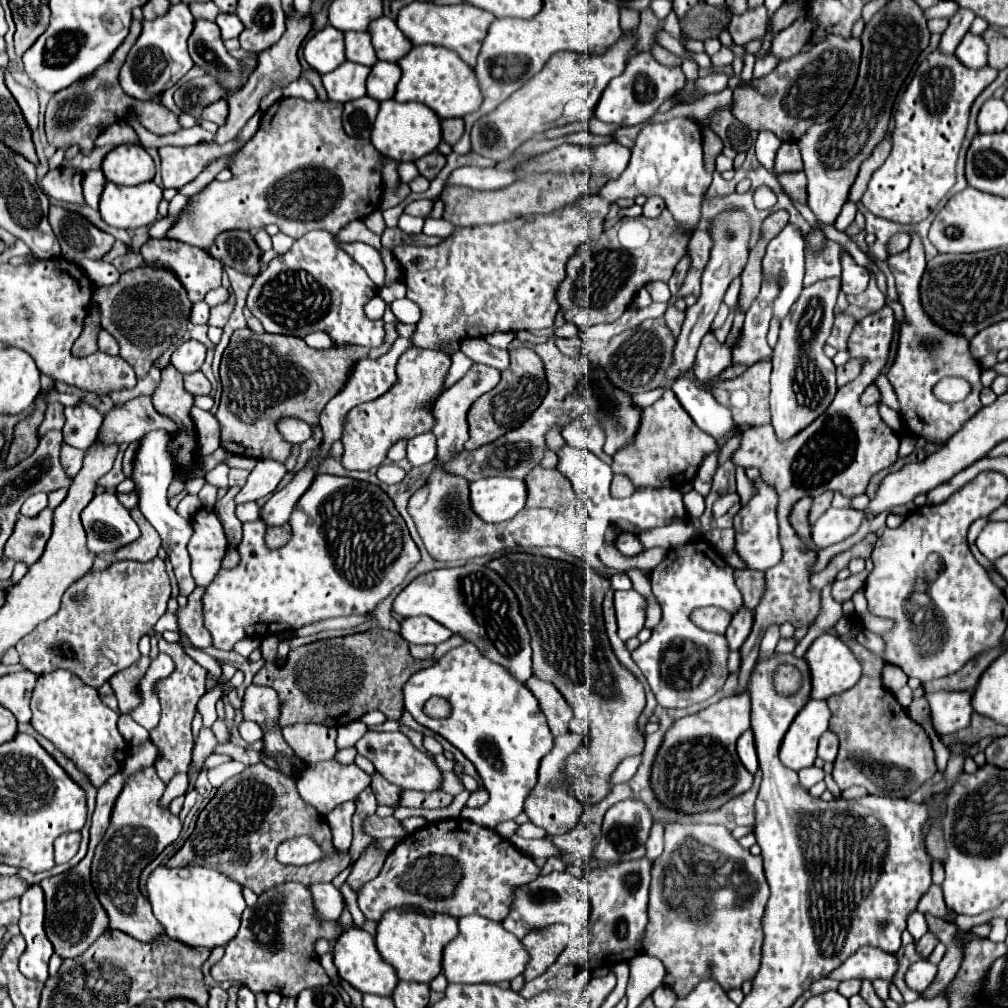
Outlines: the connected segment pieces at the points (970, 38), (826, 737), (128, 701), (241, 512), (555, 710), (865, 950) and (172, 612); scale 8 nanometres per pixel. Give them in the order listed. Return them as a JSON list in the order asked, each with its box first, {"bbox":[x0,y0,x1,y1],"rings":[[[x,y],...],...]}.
[{"bbox":[956,33,986,69],"rings":[[[968,33],[962,43],[958,45],[956,49],[956,57],[960,59],[960,63],[964,67],[970,67],[970,69],[982,69],[986,67],[986,43],[980,39],[980,35],[972,35]]]},{"bbox":[818,731,838,763],"rings":[[[826,731],[818,743],[818,757],[824,763],[832,763],[836,759],[836,753],[838,753],[838,739],[834,737],[832,731]]]},{"bbox":[110,657,150,713],"rings":[[[140,657],[134,665],[118,671],[116,675],[110,677],[110,687],[114,689],[116,697],[118,697],[118,705],[122,713],[128,713],[130,709],[134,709],[140,703],[140,695],[134,693],[138,681],[142,679],[142,675],[146,673],[150,665],[150,657]]]},{"bbox":[236,501,260,523],"rings":[[[250,501],[250,503],[242,503],[242,505],[236,505],[236,517],[246,523],[246,521],[256,521],[260,517],[260,507]]]},{"bbox":[526,675,574,737],"rings":[[[534,675],[528,679],[526,685],[536,695],[540,709],[548,719],[548,727],[550,727],[552,735],[558,737],[558,735],[568,733],[568,723],[574,717],[574,713],[570,711],[570,705],[562,697],[562,693],[554,685],[550,685],[550,683],[534,677]]]},{"bbox":[828,947,896,981],"rings":[[[862,947],[854,955],[842,963],[842,967],[834,969],[828,977],[834,981],[844,979],[892,979],[896,973],[896,957],[892,953],[884,953],[878,947]]]},{"bbox":[148,598,179,637],"rings":[[[170,598],[168,602],[168,608],[166,613],[158,620],[154,629],[148,633],[150,637],[157,633],[163,633],[164,631],[179,631],[179,626],[177,622],[176,611],[178,609],[178,603],[175,598]]]}]

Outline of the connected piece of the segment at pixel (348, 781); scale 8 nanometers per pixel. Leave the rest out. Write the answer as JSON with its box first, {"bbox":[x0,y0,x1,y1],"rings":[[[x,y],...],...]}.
{"bbox":[298,761,370,815],"rings":[[[322,761],[316,765],[308,765],[298,777],[298,793],[304,799],[304,803],[312,805],[320,815],[328,815],[334,807],[342,805],[344,801],[356,799],[368,785],[370,785],[370,775],[366,775],[358,765],[340,765],[336,761]]]}

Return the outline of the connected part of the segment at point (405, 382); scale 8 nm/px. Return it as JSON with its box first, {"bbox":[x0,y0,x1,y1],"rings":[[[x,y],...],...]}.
{"bbox":[342,347,450,471],"rings":[[[412,347],[398,359],[398,379],[394,381],[394,387],[386,391],[386,395],[364,403],[362,407],[354,407],[350,411],[350,423],[346,423],[346,431],[342,433],[344,443],[344,455],[342,465],[346,469],[358,469],[368,471],[374,467],[380,467],[386,459],[388,449],[402,439],[412,439],[414,435],[426,433],[434,427],[434,415],[432,415],[432,403],[438,399],[438,395],[444,393],[444,379],[450,369],[450,357],[442,351],[432,349],[420,349]]]}

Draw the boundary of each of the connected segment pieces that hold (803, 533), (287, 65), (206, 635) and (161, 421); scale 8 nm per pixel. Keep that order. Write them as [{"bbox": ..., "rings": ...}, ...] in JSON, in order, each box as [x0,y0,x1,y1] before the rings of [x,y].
[{"bbox":[790,497,810,541],"rings":[[[802,497],[798,499],[798,503],[794,503],[794,509],[790,511],[790,525],[794,527],[796,535],[804,541],[810,541],[810,525],[808,525],[808,511],[810,511],[810,497]]]},{"bbox":[214,13,312,145],"rings":[[[296,13],[294,17],[288,19],[286,31],[284,31],[282,39],[280,39],[276,45],[272,45],[270,49],[266,49],[266,51],[262,51],[262,53],[258,55],[258,65],[256,65],[256,69],[250,73],[248,83],[246,83],[238,93],[234,93],[234,95],[228,99],[230,113],[228,113],[226,123],[224,123],[224,125],[218,129],[218,133],[216,133],[216,139],[214,139],[216,145],[224,145],[224,143],[232,141],[232,139],[242,131],[242,127],[248,123],[248,119],[258,111],[260,99],[270,91],[270,87],[272,87],[274,83],[288,85],[290,81],[294,81],[294,79],[300,77],[298,73],[302,71],[302,67],[300,67],[300,61],[298,61],[298,49],[300,49],[302,41],[306,39],[306,35],[310,33],[310,29],[312,29],[312,15],[298,15],[298,13]]]},{"bbox":[178,587,212,649],"rings":[[[196,587],[188,597],[188,605],[184,609],[178,609],[178,617],[180,617],[180,631],[186,633],[196,647],[206,649],[212,643],[210,643],[210,631],[206,631],[202,623],[202,595],[204,587]]]},{"bbox":[98,397,180,445],"rings":[[[138,397],[128,401],[124,407],[114,407],[100,427],[98,443],[100,445],[122,445],[122,443],[134,443],[142,435],[146,435],[152,429],[164,427],[170,431],[170,435],[178,435],[180,427],[166,415],[158,413],[152,407],[150,397]]]}]

